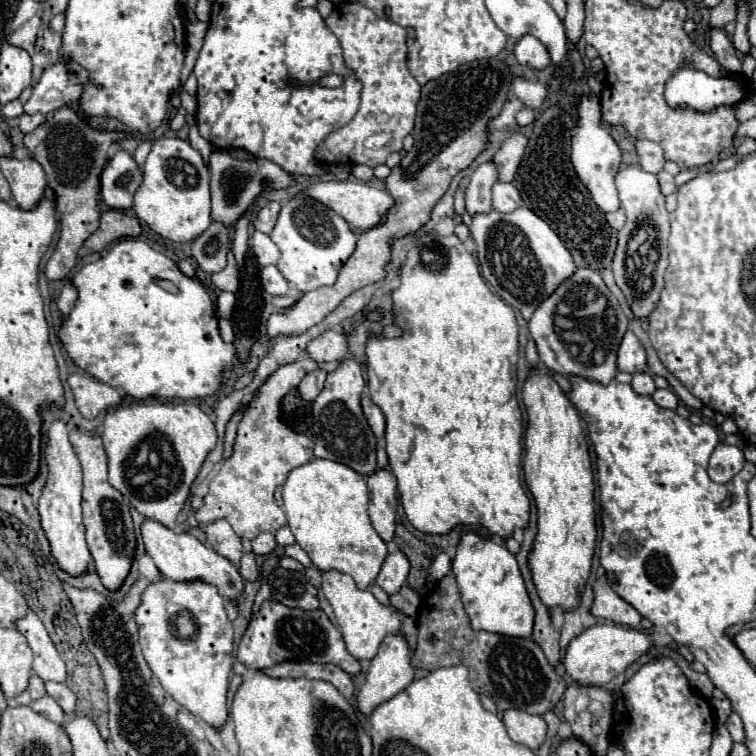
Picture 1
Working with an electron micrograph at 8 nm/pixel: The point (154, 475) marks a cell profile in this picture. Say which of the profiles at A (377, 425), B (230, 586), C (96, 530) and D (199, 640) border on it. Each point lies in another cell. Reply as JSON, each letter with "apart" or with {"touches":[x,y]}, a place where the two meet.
{"A":"apart","B":{"touches":[161,523]},"C":{"touches":[107,472]},"D":"apart"}

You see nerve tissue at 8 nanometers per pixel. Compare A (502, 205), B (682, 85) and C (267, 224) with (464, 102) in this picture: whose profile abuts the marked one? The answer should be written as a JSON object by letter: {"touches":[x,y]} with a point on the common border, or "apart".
{"A":"apart","B":"apart","C":"apart"}

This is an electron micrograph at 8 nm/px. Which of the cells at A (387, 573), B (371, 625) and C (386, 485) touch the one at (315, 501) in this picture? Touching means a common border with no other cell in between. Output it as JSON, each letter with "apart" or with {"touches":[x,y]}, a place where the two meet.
{"A":{"touches":[381,565]},"B":{"touches":[347,574]},"C":{"touches":[369,515]}}

